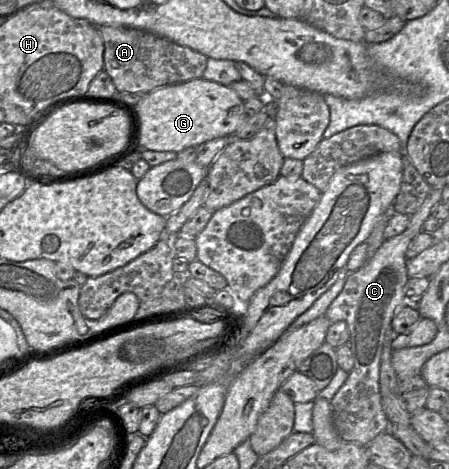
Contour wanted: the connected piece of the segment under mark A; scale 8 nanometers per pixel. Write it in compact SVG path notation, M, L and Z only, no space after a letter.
M97 27L104 43L105 71L117 92L149 93L159 87L202 78L208 57L155 34L129 27Z

